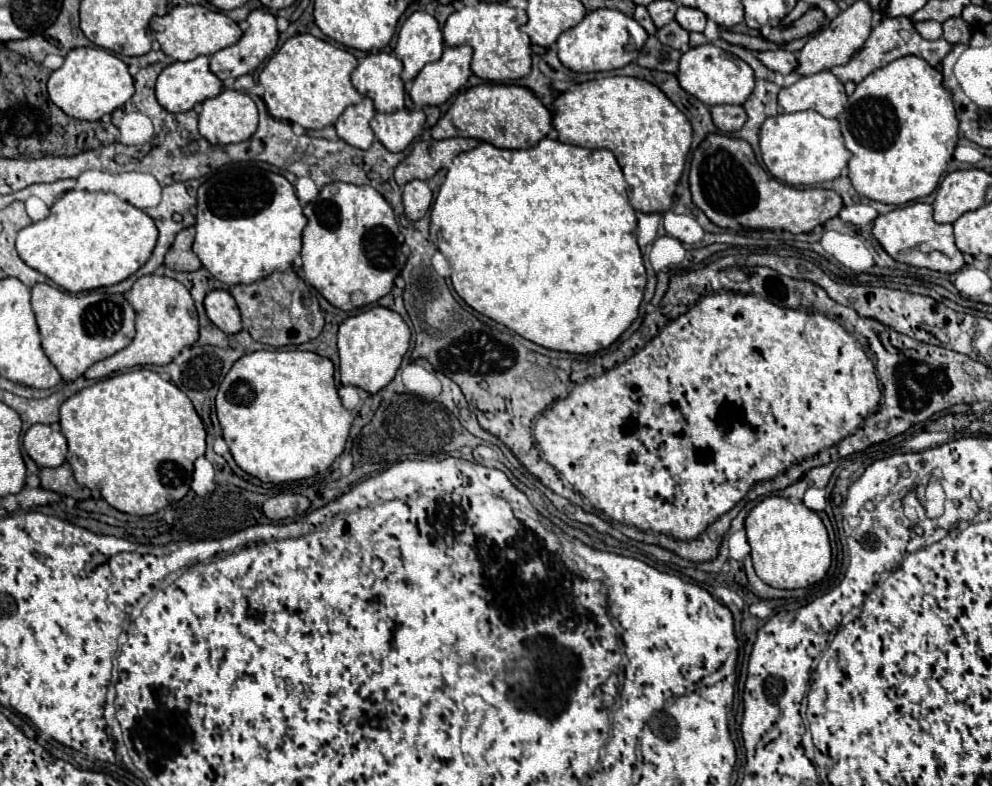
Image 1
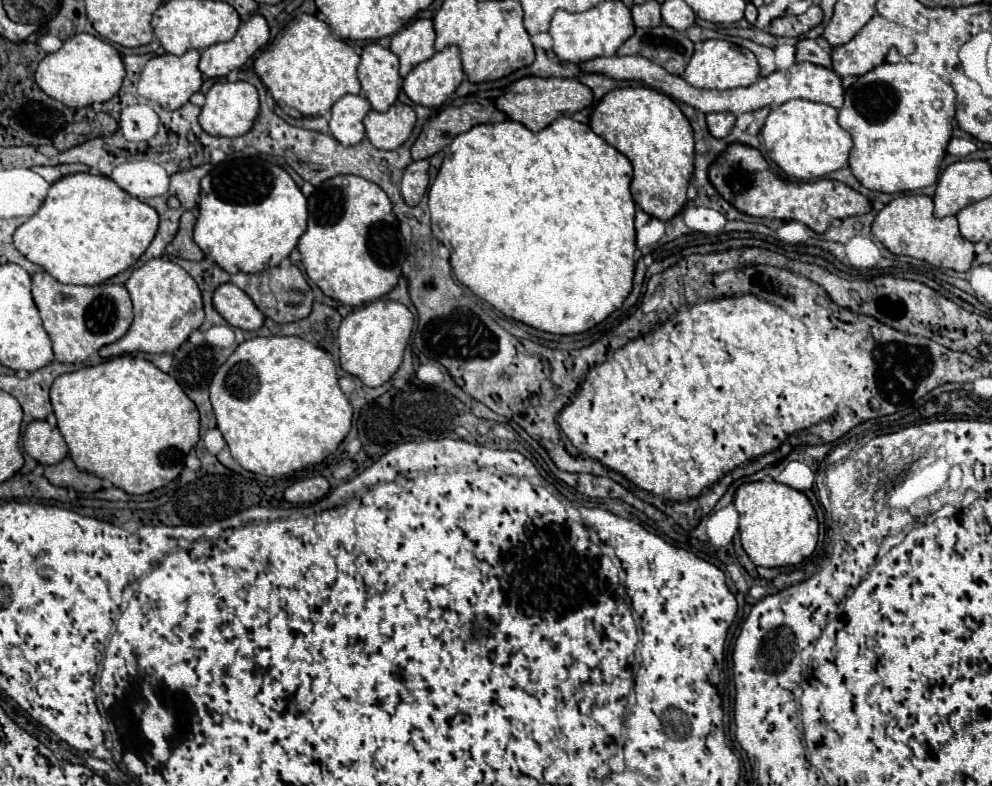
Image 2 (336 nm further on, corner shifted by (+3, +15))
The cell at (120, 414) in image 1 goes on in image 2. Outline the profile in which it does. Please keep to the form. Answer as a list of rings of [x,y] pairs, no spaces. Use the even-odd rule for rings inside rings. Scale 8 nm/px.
[[[124,354],[98,366],[62,374],[50,388],[50,400],[58,418],[58,430],[70,448],[76,468],[110,480],[126,494],[148,494],[172,482],[182,472],[186,456],[198,442],[200,416],[196,404],[184,394],[170,374],[164,374],[140,356]]]

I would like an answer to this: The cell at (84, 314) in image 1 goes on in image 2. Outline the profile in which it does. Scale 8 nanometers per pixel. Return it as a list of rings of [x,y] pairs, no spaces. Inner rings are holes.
[[[48,272],[32,276],[32,296],[42,318],[42,326],[52,340],[58,362],[82,362],[102,346],[120,340],[132,324],[132,302],[128,290],[118,284],[72,286],[60,284]]]

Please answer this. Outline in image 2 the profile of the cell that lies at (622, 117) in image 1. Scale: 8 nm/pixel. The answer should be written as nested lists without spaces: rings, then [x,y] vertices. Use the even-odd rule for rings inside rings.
[[[646,86],[614,88],[608,94],[604,94],[604,98],[596,104],[590,116],[590,128],[594,130],[594,134],[604,138],[610,146],[614,146],[632,162],[634,176],[630,182],[630,192],[634,202],[644,212],[656,216],[658,220],[670,220],[684,208],[686,190],[694,172],[694,132],[688,118],[682,114],[682,110],[676,106],[672,98]]]

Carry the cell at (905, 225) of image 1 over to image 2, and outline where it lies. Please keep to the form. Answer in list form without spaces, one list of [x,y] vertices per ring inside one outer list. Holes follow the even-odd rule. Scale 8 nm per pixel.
[[[900,196],[886,204],[872,222],[872,234],[892,252],[918,260],[926,260],[938,268],[952,268],[964,272],[972,266],[974,244],[960,236],[956,216],[934,218],[932,198],[928,196]]]

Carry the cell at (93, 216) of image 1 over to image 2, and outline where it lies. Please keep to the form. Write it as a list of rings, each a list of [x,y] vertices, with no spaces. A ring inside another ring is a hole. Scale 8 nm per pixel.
[[[70,174],[54,182],[40,210],[14,232],[14,246],[62,284],[100,284],[133,266],[146,252],[158,228],[158,214],[142,200],[124,192],[108,176]]]

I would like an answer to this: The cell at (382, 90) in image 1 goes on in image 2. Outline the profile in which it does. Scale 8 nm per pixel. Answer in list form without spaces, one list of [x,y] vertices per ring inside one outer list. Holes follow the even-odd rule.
[[[370,42],[362,52],[358,80],[364,96],[374,110],[386,112],[398,98],[398,56],[376,42]]]

